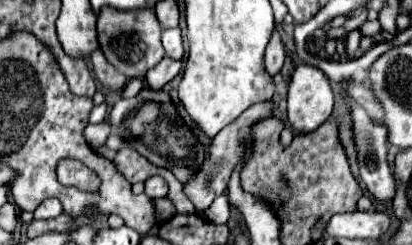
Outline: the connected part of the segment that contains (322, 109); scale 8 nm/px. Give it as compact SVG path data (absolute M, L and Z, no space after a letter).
M295 67L287 93L287 119L295 133L311 133L323 125L333 111L333 101L329 79L317 67Z

